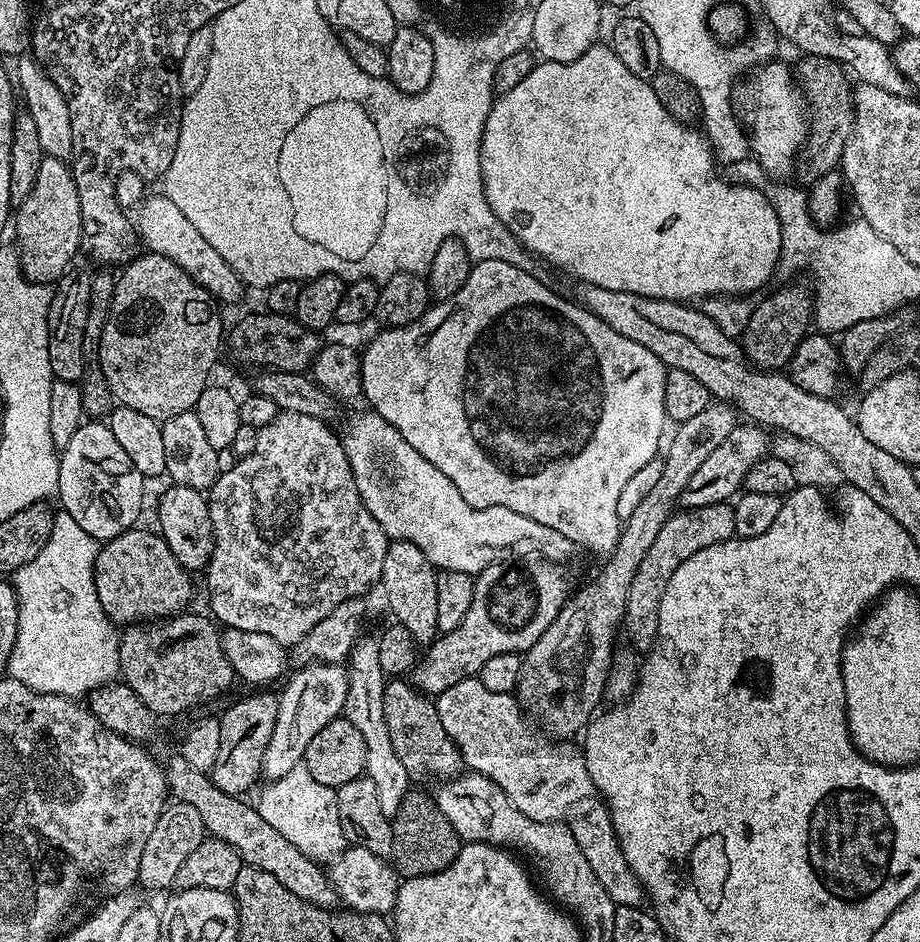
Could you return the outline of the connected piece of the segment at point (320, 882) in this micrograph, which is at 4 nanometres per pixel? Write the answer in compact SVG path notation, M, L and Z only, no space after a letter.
M172 754L168 764L166 760L164 777L171 799L177 804L194 806L194 810L198 810L198 815L202 817L205 833L232 845L244 864L266 870L266 874L274 874L274 878L278 878L278 882L282 882L290 894L298 894L298 898L314 906L329 910L337 907L338 897L327 871L317 861L302 854L294 842L282 838L282 834L278 834L278 830L274 830L274 826L262 818L259 807L252 805L251 808L250 805L243 804L245 801L241 797L218 790L211 775L194 770L194 766L190 766L190 762L186 762L186 758L179 754Z

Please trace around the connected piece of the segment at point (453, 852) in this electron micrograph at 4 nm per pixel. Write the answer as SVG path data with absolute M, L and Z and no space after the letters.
M410 790L404 796L402 806L396 815L391 817L394 846L391 863L401 877L429 876L438 874L458 858L462 841L454 826L450 826L450 818L438 810L435 799L424 792Z

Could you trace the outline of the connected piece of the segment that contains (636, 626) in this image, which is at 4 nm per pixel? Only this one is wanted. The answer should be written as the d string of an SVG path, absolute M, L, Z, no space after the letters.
M728 502L677 511L662 526L662 530L658 530L658 538L654 538L650 550L646 550L646 558L642 558L642 564L630 582L630 594L626 594L622 626L626 632L628 630L637 653L647 654L652 650L658 634L658 606L662 606L662 594L666 591L674 570L678 570L678 566L682 566L690 554L698 554L698 550L706 550L706 546L726 542L735 536L732 504Z

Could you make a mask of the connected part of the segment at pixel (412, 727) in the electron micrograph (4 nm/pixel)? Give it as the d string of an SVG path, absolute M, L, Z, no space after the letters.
M392 678L385 683L382 714L386 718L386 730L390 730L394 751L398 753L398 758L402 758L402 766L406 766L413 781L443 782L461 775L460 751L442 727L442 718L438 718L435 703L425 693L413 688L407 679Z

